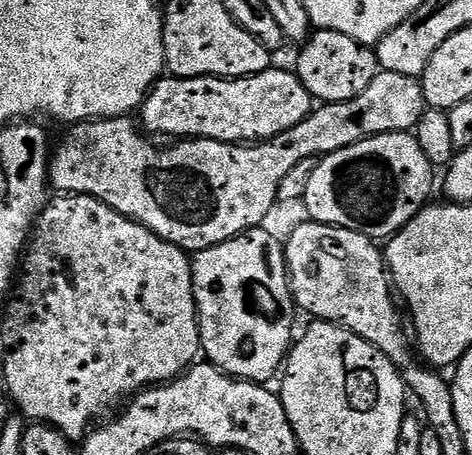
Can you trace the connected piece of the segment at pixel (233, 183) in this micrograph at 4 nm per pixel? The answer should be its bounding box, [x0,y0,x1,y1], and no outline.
[49,71,426,254]

